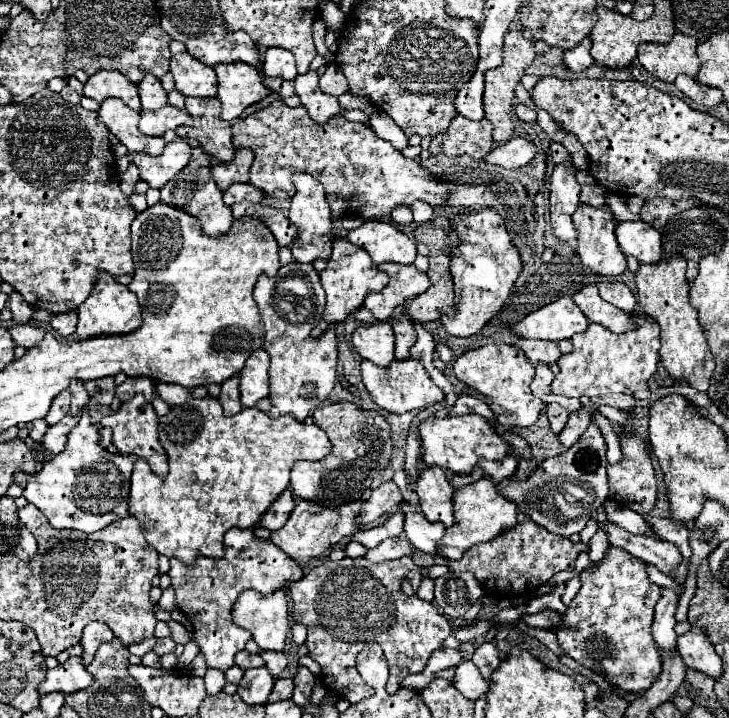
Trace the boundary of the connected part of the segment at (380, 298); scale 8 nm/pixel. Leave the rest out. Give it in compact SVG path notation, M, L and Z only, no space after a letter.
M387 262L377 268L389 274L389 284L381 292L365 298L365 308L369 308L377 320L387 320L397 306L401 306L405 300L423 294L431 286L429 278L415 266Z

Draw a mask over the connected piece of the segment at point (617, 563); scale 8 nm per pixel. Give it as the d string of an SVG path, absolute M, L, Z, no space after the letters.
M609 546L597 568L581 574L581 590L567 606L557 640L567 656L603 674L611 684L627 692L645 692L661 674L661 656L651 636L653 608L659 598L661 588L649 582L645 564Z

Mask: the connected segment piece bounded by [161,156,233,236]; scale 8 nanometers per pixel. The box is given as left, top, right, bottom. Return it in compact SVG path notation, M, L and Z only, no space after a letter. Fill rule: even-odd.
M209 156L199 158L199 160L191 158L191 164L185 170L181 170L177 176L173 176L173 180L169 180L161 188L161 202L199 218L203 224L203 232L209 236L217 236L217 234L225 234L231 228L233 216L231 216L229 206L223 204L223 194L219 192L209 168L211 168Z

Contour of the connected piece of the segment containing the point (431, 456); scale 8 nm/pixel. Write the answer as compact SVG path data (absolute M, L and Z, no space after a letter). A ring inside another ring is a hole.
M447 416L447 418L427 418L419 424L419 432L425 446L423 462L427 466L439 466L453 474L471 474L479 460L503 460L509 454L509 444L495 434L491 424L477 416Z

